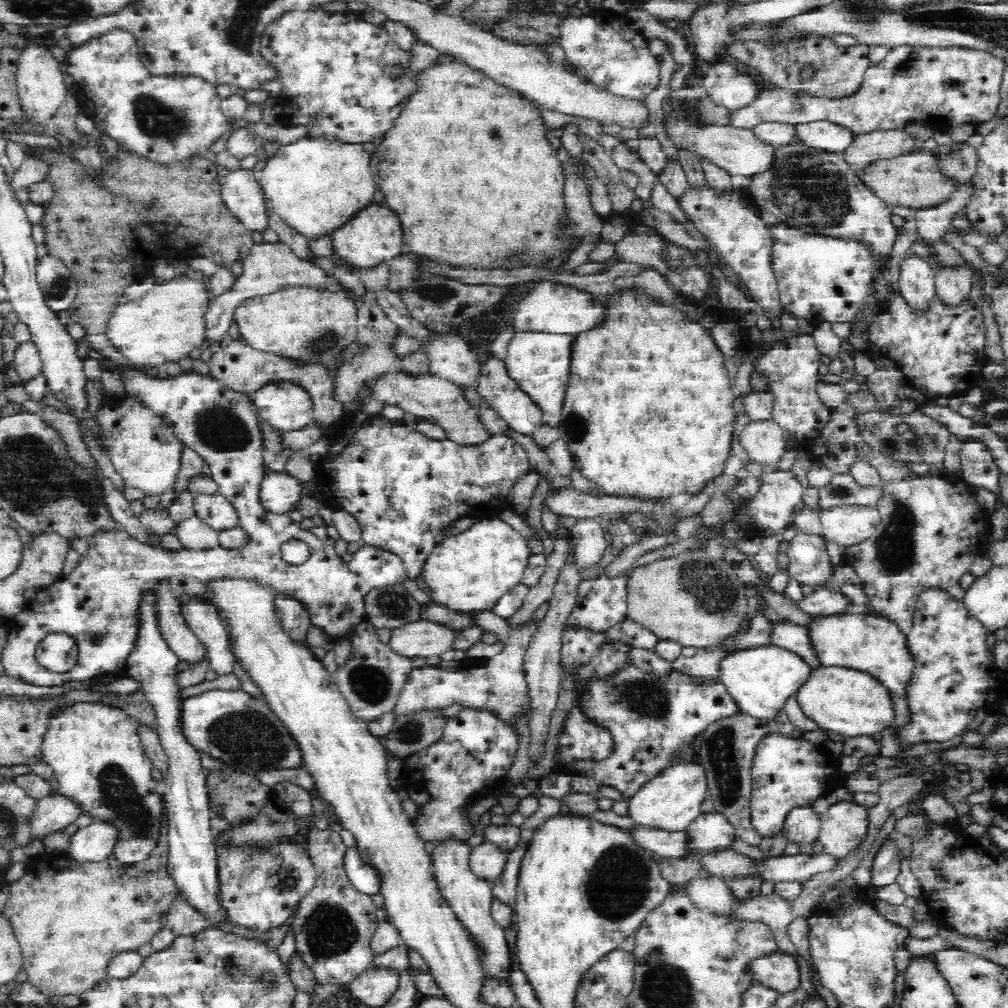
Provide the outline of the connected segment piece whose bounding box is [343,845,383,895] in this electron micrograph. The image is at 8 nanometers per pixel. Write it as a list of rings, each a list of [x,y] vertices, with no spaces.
[[[347,847],[344,856],[344,870],[352,885],[369,895],[380,893],[383,878],[380,871],[372,863],[364,862],[362,855],[358,853],[358,847]]]

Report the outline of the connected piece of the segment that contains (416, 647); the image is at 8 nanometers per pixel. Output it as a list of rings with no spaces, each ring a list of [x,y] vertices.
[[[418,620],[405,622],[390,629],[389,645],[400,656],[414,657],[441,655],[452,650],[456,634],[435,622]]]

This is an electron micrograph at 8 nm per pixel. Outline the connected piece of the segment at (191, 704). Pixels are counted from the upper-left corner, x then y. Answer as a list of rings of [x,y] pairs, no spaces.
[[[208,690],[182,702],[183,730],[202,754],[218,759],[226,767],[251,775],[286,770],[303,765],[300,745],[265,699],[240,690]]]

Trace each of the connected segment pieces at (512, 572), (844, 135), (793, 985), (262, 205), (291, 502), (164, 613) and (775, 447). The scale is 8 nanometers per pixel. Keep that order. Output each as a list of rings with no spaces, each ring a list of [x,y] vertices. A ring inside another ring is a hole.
[[[498,515],[478,519],[478,522],[474,522],[466,531],[444,538],[437,543],[432,554],[428,555],[420,574],[430,591],[431,602],[436,602],[456,612],[471,613],[492,609],[503,594],[521,584],[523,580],[531,555],[527,539],[519,530],[512,528]]]
[[[827,120],[796,124],[796,135],[800,143],[810,148],[841,155],[855,138],[848,127]]]
[[[780,951],[758,958],[752,964],[756,982],[779,994],[794,993],[800,987],[800,968],[796,957]]]
[[[252,169],[234,170],[221,179],[221,197],[228,210],[251,232],[270,226],[266,197]]]
[[[267,472],[260,489],[261,506],[274,515],[289,515],[304,496],[304,486],[283,472]]]
[[[168,580],[161,581],[156,588],[160,633],[163,634],[164,640],[180,660],[190,664],[204,662],[206,647],[184,620],[179,600],[172,594],[172,589],[168,589]]]
[[[771,418],[765,421],[750,421],[740,432],[740,445],[748,452],[751,461],[763,467],[770,466],[776,470],[782,456],[786,454],[786,433]]]

